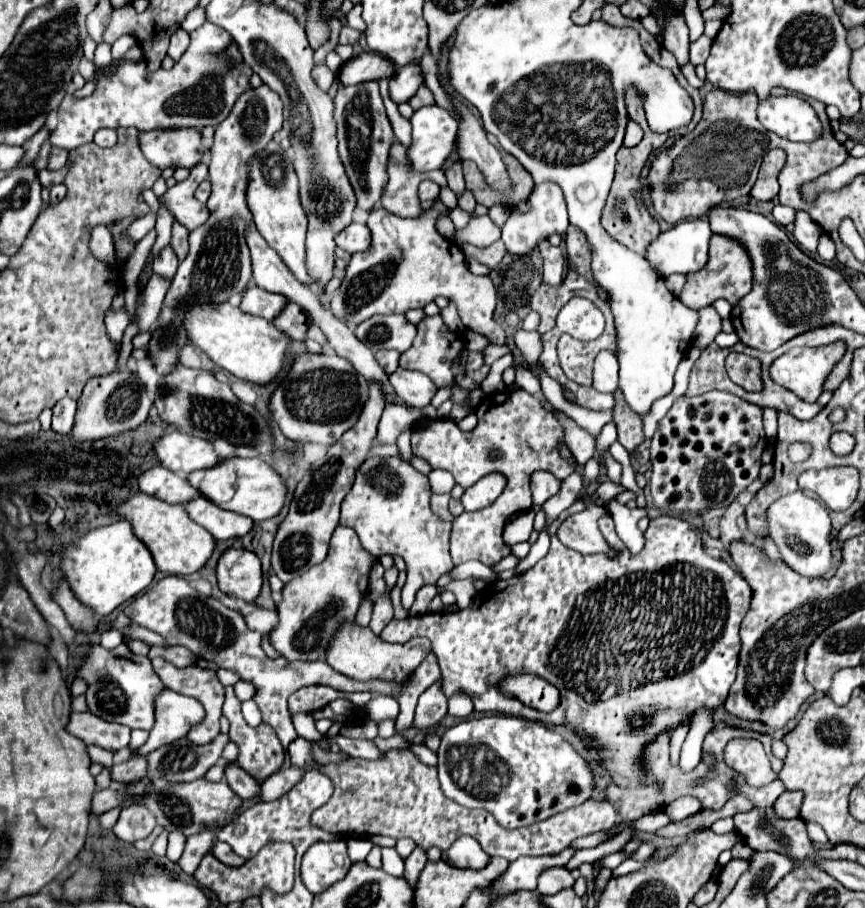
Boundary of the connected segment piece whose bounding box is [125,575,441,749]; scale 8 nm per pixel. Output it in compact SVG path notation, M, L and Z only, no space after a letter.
M167 575L155 587L137 595L125 607L125 615L131 621L135 621L137 625L143 625L143 627L159 633L169 645L183 645L183 647L191 649L197 657L201 657L209 663L215 663L217 667L235 671L241 681L255 685L253 701L257 703L257 707L263 715L263 723L267 723L275 729L275 733L277 733L277 737L279 737L279 741L283 743L285 749L297 737L295 727L293 727L291 717L289 717L289 711L287 711L287 699L289 699L291 693L295 693L303 685L325 683L325 685L331 685L331 687L341 689L341 691L371 691L371 693L379 693L379 695L391 695L401 705L397 731L405 731L413 723L413 711L415 711L419 695L429 685L433 685L441 675L439 665L437 665L437 657L435 657L433 651L428 653L427 659L419 665L419 669L413 673L413 677L403 685L385 683L385 681L359 683L359 681L353 681L353 679L337 673L325 661L311 661L311 663L309 661L293 661L293 663L289 663L283 657L269 659L265 655L265 651L261 649L261 635L251 631L245 625L241 613L227 609L223 603L219 603L213 597L203 599L203 597L197 597L195 593L197 591L183 577Z

